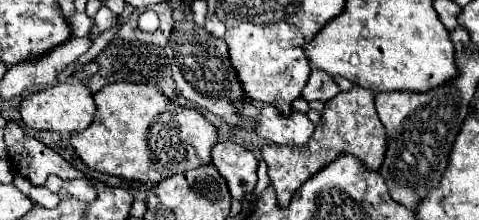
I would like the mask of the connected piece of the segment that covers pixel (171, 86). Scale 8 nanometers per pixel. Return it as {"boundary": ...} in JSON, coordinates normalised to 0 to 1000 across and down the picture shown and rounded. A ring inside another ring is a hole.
{"boundary":[[[238,177],[230,205],[217,214],[217,232],[196,277],[205,286],[209,323],[200,341],[192,341],[188,368],[184,368],[184,405],[192,423],[209,414],[225,377],[284,368],[284,377],[317,377],[317,386],[334,395],[334,414],[359,459],[372,459],[372,441],[376,441],[372,395],[359,359],[359,314],[355,314],[347,232],[326,214],[326,205],[309,205],[309,195],[296,195],[296,186],[246,186],[246,177]]]}

